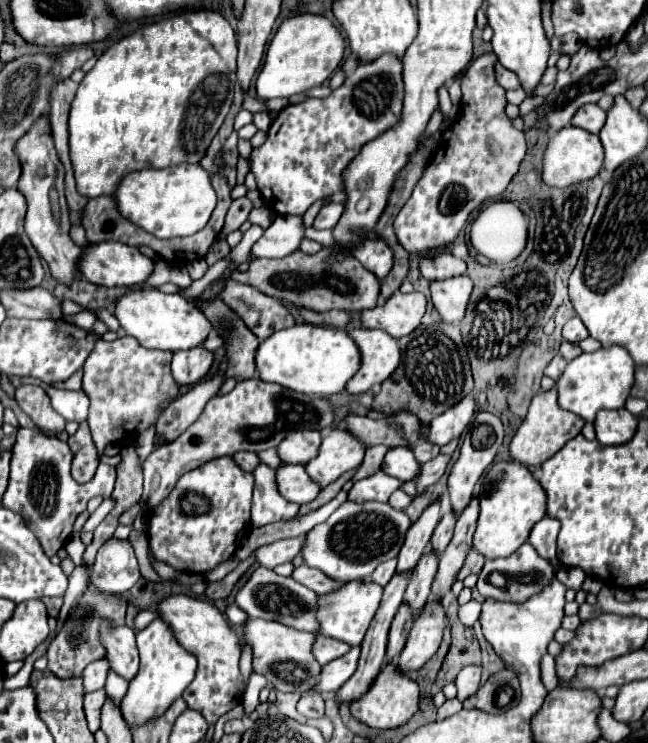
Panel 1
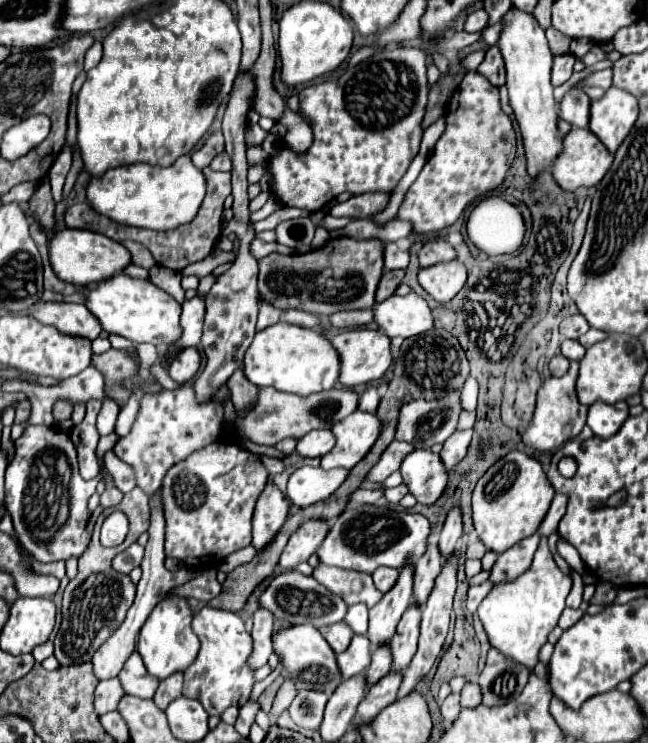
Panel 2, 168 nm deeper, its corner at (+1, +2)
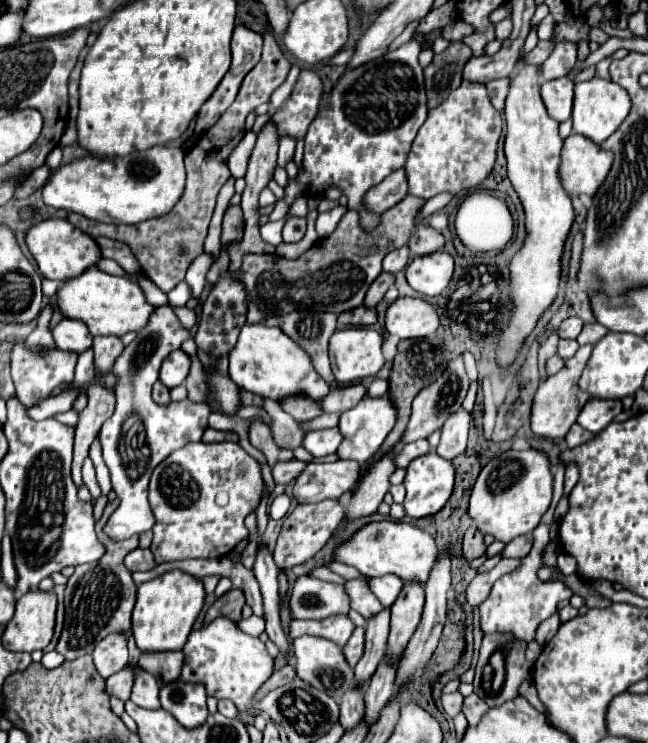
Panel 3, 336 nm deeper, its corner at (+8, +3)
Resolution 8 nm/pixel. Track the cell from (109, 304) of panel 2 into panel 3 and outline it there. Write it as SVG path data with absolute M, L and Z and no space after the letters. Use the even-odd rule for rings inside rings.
M95 266L87 268L81 276L67 280L57 290L57 306L65 318L83 320L93 336L123 336L131 330L143 328L151 312L155 310L143 296L137 282L129 282L121 276L111 276Z

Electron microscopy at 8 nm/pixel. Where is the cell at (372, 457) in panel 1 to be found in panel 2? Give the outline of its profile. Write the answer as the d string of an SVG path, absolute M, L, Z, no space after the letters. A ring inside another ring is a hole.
M392 441L384 453L380 455L380 461L374 465L374 469L368 471L366 481L384 481L390 473L398 471L398 465L402 463L402 457L406 453L410 453L410 449L414 449L408 443L400 443L400 441Z

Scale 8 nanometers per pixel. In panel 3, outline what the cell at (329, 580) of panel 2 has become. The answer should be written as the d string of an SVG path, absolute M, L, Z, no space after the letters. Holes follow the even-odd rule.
M349 580L345 588L351 598L351 608L357 610L365 620L383 610L383 606L379 604L379 600L375 600L375 594L369 590L369 584L365 580Z

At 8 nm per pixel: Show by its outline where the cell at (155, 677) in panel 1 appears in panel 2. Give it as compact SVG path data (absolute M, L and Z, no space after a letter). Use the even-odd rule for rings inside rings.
M182 597L162 599L162 603L156 605L156 609L150 613L144 627L140 629L136 649L142 655L148 673L158 681L164 681L166 677L184 671L188 665L196 661L200 651L200 641L190 629L190 617L192 617L192 611L186 599Z

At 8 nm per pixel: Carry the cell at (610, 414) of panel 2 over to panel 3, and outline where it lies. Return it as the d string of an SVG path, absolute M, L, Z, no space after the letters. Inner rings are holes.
M591 398L591 400L583 406L577 422L579 422L579 426L583 426L585 430L589 430L589 432L593 432L593 434L599 434L601 430L605 430L605 428L609 426L609 422L611 422L621 410L623 410L621 400L599 400L599 398Z

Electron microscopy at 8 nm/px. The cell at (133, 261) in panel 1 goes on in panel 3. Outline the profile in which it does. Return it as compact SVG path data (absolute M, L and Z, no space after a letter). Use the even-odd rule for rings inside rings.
M47 218L41 220L39 224L33 224L25 234L25 242L39 266L39 272L51 280L65 282L69 278L79 276L83 270L95 266L101 260L101 252L95 240L85 232L81 232L79 228L71 226L69 220L61 220L61 218Z

